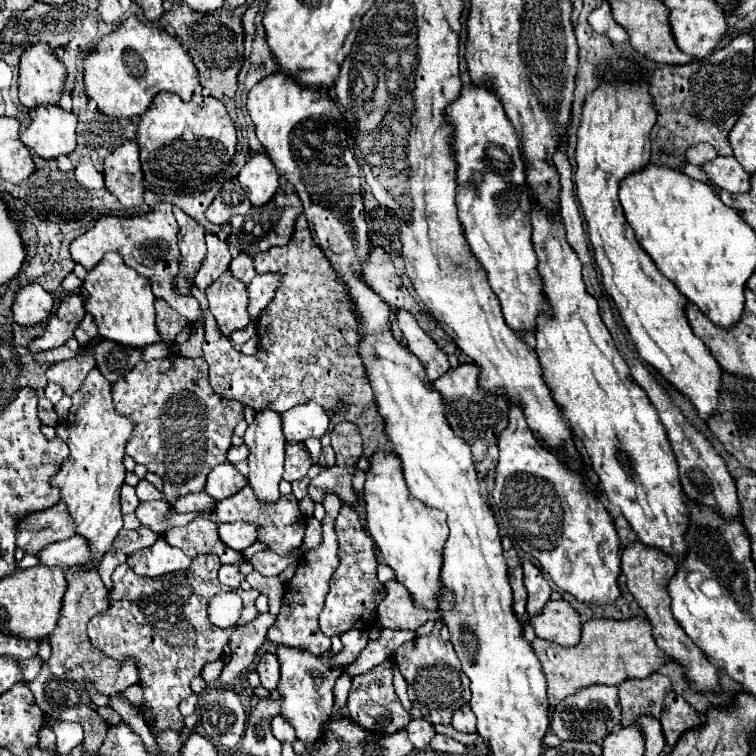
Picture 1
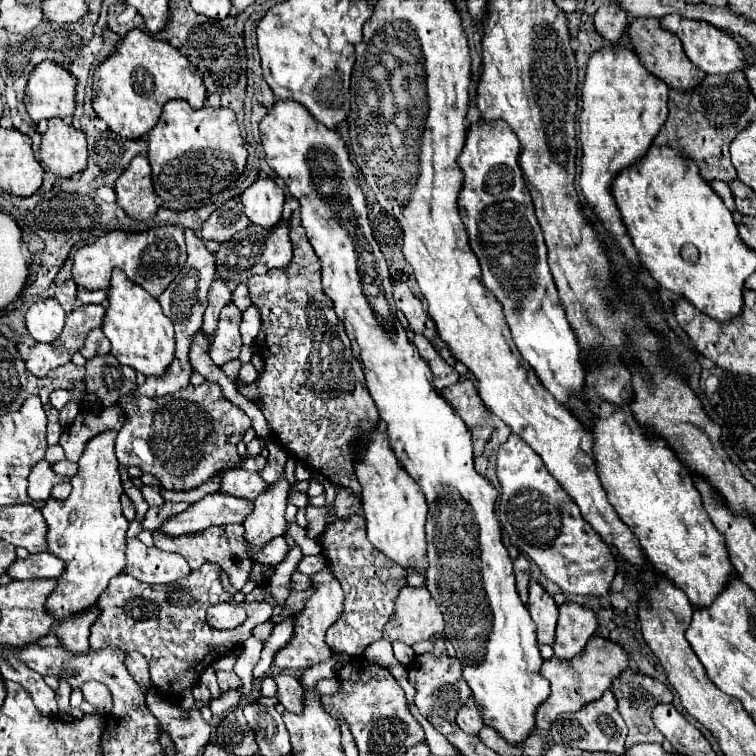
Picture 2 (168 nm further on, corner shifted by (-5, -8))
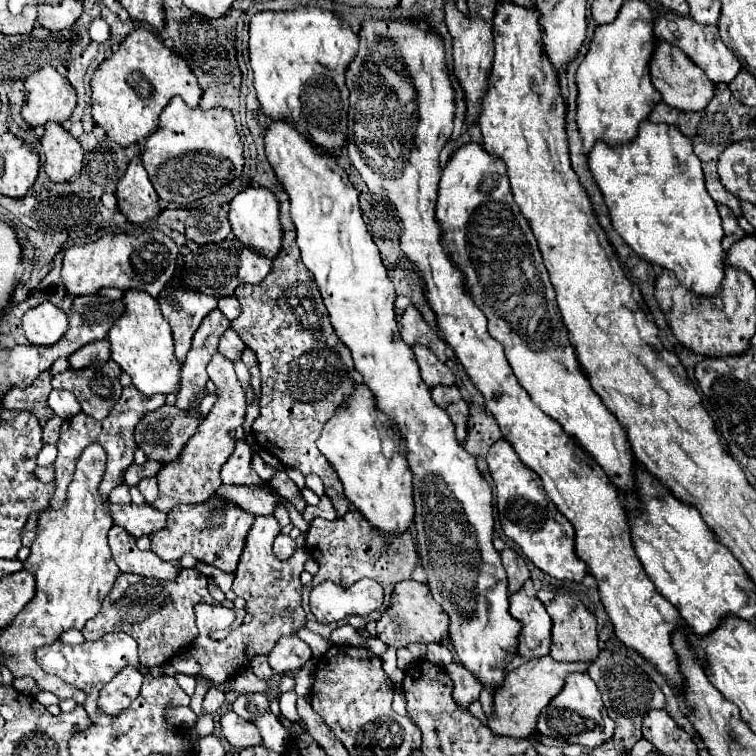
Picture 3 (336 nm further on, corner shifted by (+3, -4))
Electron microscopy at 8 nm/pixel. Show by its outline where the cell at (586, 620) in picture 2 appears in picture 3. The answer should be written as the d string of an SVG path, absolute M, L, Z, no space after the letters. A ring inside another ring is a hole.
M556 595L546 605L548 615L552 617L552 645L550 657L556 661L594 661L600 653L598 649L598 633L596 633L596 617L588 611L588 607L570 595Z

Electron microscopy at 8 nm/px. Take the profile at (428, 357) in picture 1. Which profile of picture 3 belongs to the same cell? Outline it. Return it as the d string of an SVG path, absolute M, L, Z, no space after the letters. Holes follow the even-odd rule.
M416 343L414 347L414 353L416 353L416 361L420 365L420 375L422 375L422 381L428 385L428 387L436 387L436 385L452 385L454 383L454 375L452 371L426 347L422 347L420 343Z

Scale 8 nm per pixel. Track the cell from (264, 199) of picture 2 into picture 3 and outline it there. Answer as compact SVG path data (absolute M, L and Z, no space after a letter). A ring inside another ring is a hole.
M246 187L228 205L228 219L232 223L234 235L256 253L274 259L282 247L282 227L278 217L278 199L266 187Z

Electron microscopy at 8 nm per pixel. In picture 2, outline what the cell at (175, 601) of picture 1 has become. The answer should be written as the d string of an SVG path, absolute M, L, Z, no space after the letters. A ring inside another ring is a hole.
M206 563L170 585L146 585L122 573L110 581L98 599L98 619L90 627L90 649L122 647L142 653L148 661L154 689L166 699L178 701L180 693L194 687L214 659L236 645L228 643L230 631L212 629L206 623L206 609L218 603L233 603L233 596L222 589L216 563Z

